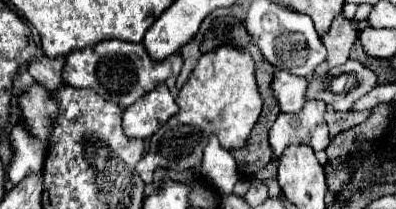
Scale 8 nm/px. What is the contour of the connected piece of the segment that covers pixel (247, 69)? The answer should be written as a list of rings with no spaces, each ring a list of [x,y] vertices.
[[[220,47],[202,55],[186,85],[180,89],[176,103],[180,111],[174,115],[174,123],[170,121],[168,125],[162,125],[150,137],[150,149],[136,165],[136,171],[146,185],[152,183],[152,175],[158,167],[172,171],[200,169],[202,151],[212,135],[216,135],[220,145],[228,151],[246,145],[262,111],[262,99],[254,77],[254,59],[250,53],[234,47]]]

